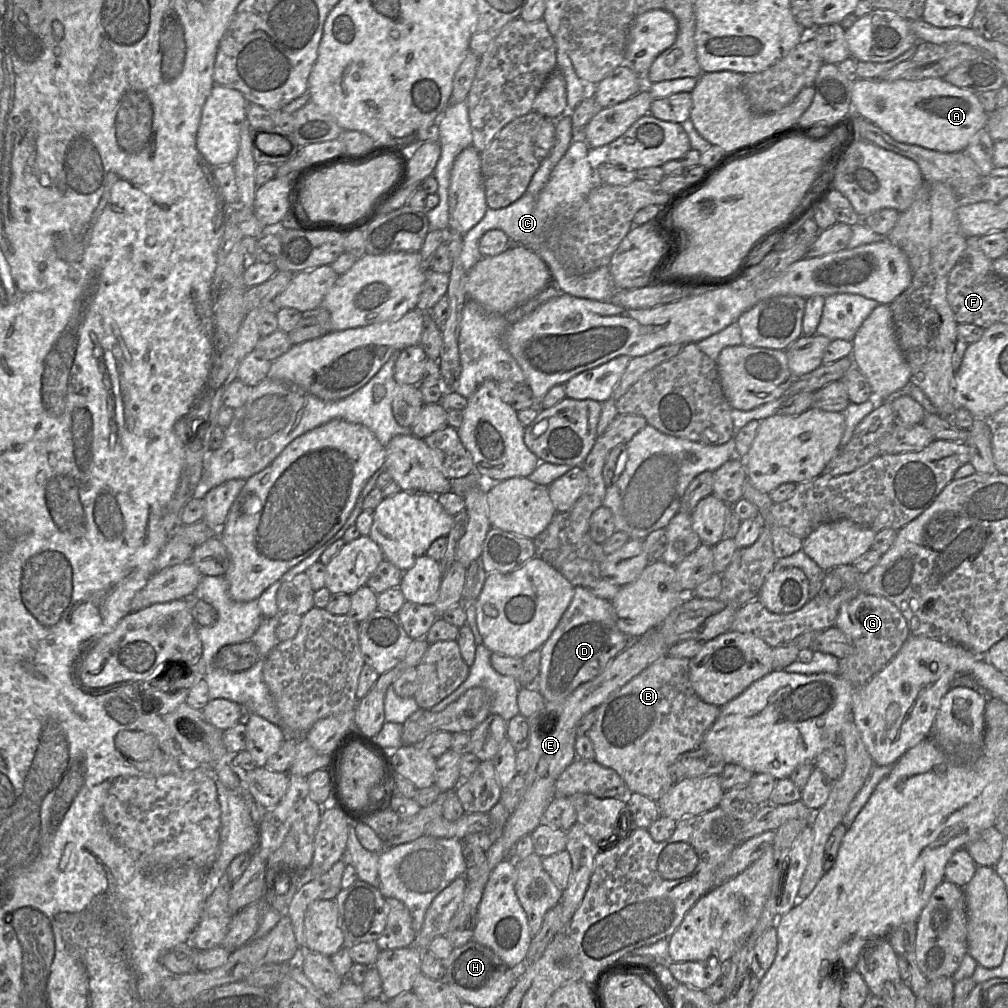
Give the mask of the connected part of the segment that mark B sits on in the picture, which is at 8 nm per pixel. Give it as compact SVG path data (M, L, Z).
M665 656L649 665L596 708L596 720L586 733L594 748L594 761L615 770L630 792L654 801L674 784L669 768L677 757L700 746L703 736L720 713L720 707L704 702L694 691L689 678L689 663L688 658Z

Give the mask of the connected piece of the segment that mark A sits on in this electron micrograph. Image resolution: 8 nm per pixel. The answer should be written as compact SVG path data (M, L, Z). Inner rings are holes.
M857 78L852 84L851 103L854 113L879 127L894 140L943 153L964 151L973 135L985 128L988 118L977 94L954 86L943 78L917 81Z

